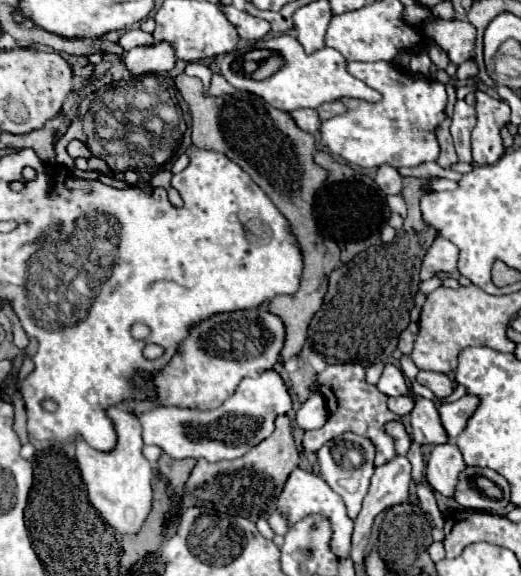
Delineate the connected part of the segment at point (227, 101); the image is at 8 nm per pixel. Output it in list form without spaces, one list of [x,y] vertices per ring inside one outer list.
[[[180,74],[176,78],[176,88],[190,106],[192,114],[192,142],[198,148],[218,150],[234,160],[242,170],[246,170],[252,180],[270,196],[274,206],[284,214],[290,224],[290,232],[296,236],[298,248],[302,252],[304,270],[300,276],[300,288],[290,296],[276,296],[270,300],[268,310],[276,314],[286,328],[284,348],[280,352],[280,362],[298,356],[304,342],[306,330],[312,316],[320,310],[324,292],[328,288],[328,276],[332,266],[326,264],[326,248],[322,238],[316,234],[316,222],[312,218],[314,192],[326,180],[326,170],[314,164],[314,138],[312,134],[300,130],[288,112],[276,110],[264,100],[248,94],[236,92],[234,96],[202,96],[202,82]]]

